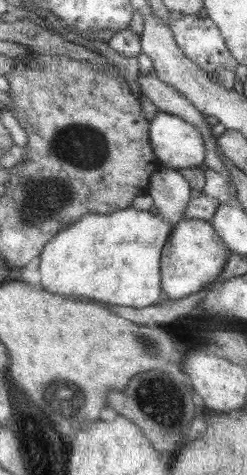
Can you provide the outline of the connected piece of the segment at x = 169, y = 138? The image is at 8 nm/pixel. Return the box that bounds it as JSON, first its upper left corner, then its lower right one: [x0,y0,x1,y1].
[149,110,206,170]

